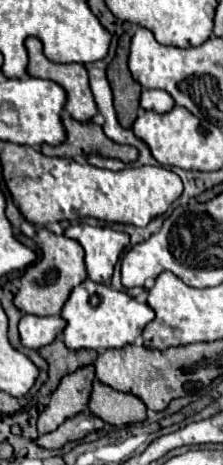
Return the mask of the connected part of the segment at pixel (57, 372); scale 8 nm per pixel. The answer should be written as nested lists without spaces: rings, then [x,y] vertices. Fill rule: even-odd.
[[[57,337],[53,343],[41,347],[39,349],[39,355],[49,365],[49,377],[47,377],[45,385],[41,387],[41,393],[43,395],[49,395],[57,387],[57,383],[59,383],[59,379],[63,375],[75,371],[77,367],[89,365],[89,363],[93,363],[97,359],[97,351],[87,351],[87,349],[85,351],[69,351],[63,345],[61,337]]]

